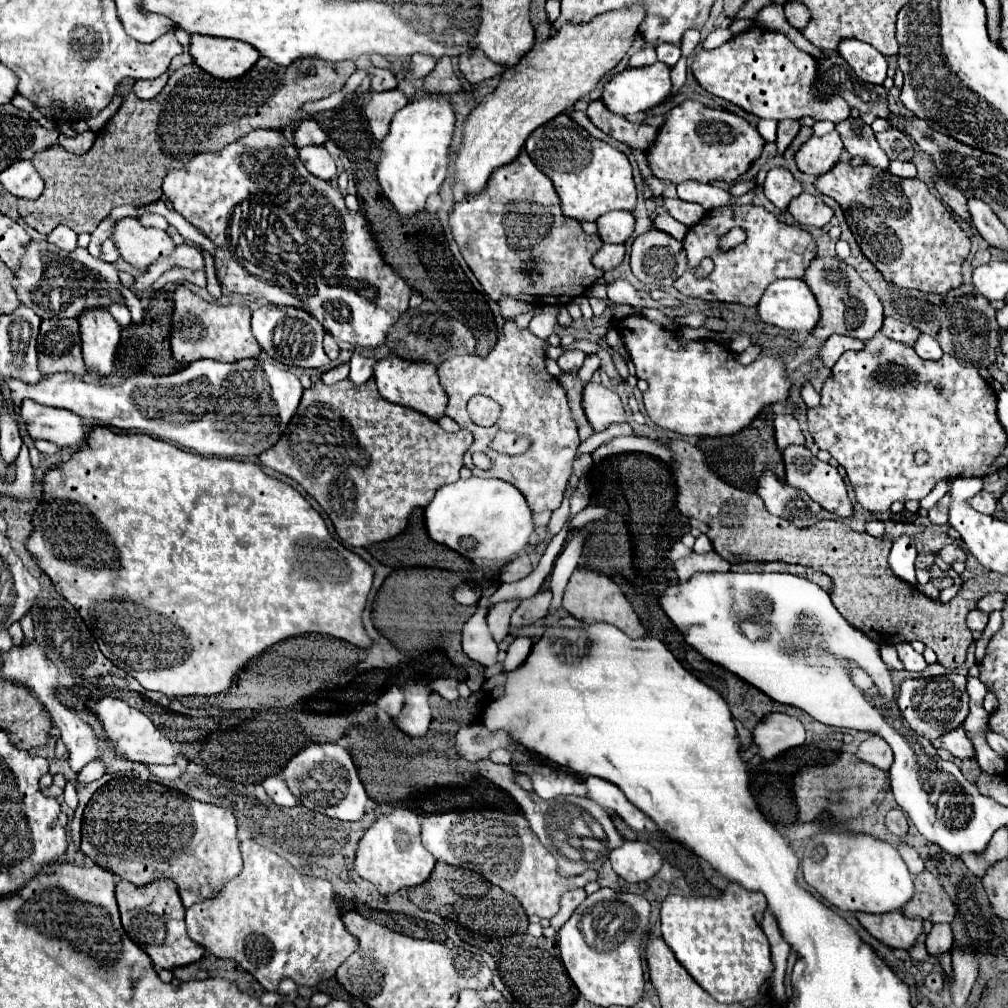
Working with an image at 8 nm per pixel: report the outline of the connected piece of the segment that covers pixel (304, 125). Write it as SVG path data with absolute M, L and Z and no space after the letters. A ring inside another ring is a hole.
M302 120L294 128L296 148L308 146L308 144L324 144L324 140L326 140L326 134L316 120Z

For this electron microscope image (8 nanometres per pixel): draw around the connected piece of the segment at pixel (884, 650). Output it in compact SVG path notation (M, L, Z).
M890 644L880 646L880 654L882 654L882 660L884 660L892 670L904 670L904 666L902 666L902 662L900 662L894 646L890 646Z

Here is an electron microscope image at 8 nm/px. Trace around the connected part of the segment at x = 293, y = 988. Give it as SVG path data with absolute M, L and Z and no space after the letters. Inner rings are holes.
M284 978L284 980L280 982L278 994L282 996L282 1000L284 1000L284 1002L294 1002L294 1000L298 998L298 986L296 986L292 980Z

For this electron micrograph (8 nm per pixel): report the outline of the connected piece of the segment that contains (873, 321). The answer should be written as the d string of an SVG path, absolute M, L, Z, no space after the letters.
M816 258L806 270L804 282L810 286L820 306L820 322L812 330L812 336L826 340L832 334L844 334L858 340L870 340L882 328L882 302L852 266L836 258Z

